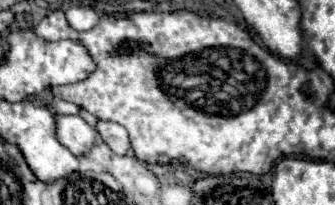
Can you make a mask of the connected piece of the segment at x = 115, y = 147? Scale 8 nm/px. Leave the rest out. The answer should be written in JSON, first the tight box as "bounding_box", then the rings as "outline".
{"bounding_box":[97,122,131,156],"outline":[[[97,122],[97,130],[103,138],[103,142],[119,156],[125,156],[129,150],[131,150],[131,140],[129,140],[129,134],[127,130],[121,126],[121,124],[115,124],[115,122]]]}

